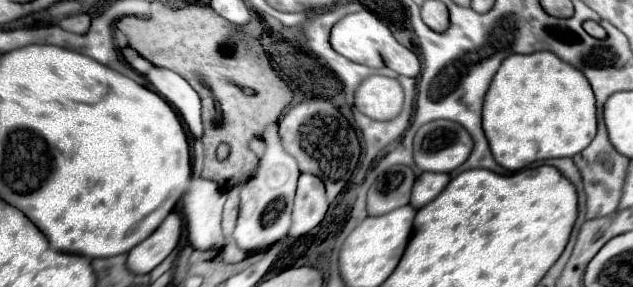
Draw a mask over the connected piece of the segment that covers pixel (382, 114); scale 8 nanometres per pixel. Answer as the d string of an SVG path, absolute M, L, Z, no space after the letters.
M373 75L355 91L355 107L377 121L395 119L403 109L403 101L403 87L393 77Z

